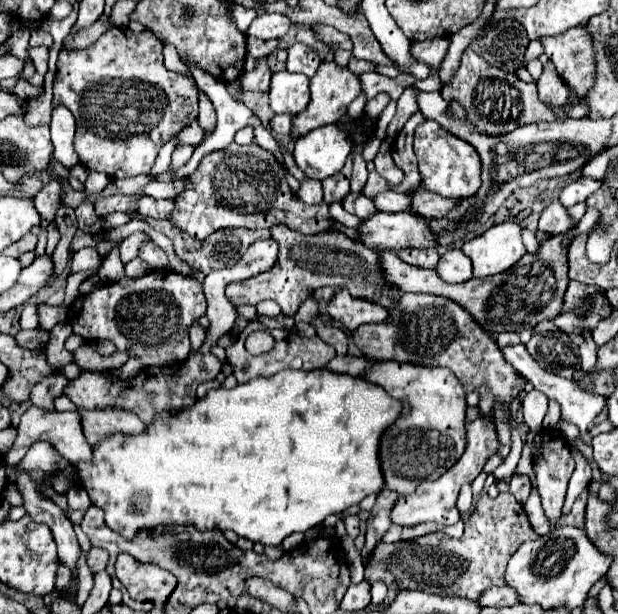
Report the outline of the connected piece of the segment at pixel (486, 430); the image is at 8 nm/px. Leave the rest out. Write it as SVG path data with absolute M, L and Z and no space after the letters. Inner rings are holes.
M478 416L474 422L466 424L466 434L468 434L468 444L464 456L438 480L434 482L422 482L418 490L410 496L402 496L394 510L392 510L392 522L400 526L414 526L420 522L438 522L438 524L456 524L460 520L460 512L456 510L456 500L458 492L464 484L470 484L484 468L486 460L498 452L498 434L496 434L496 424L488 416Z

